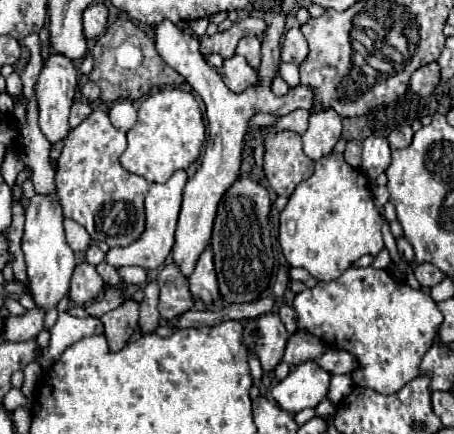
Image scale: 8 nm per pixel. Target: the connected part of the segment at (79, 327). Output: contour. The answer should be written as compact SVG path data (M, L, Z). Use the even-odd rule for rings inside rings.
M65 295L57 305L57 324L51 328L51 340L49 340L49 350L45 358L53 364L59 360L65 348L81 340L83 336L93 336L93 334L103 334L103 324L99 318L75 318L66 312L68 308L69 295Z

